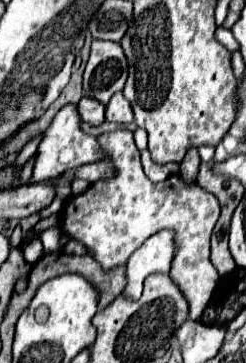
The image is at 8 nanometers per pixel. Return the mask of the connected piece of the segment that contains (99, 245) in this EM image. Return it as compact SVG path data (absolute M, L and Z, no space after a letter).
M121 129L105 133L99 137L99 143L107 151L107 159L115 165L117 175L109 181L93 183L85 193L67 201L61 213L65 233L95 251L95 259L105 269L111 269L127 263L131 253L143 245L147 237L163 229L173 229L177 255L169 275L189 303L189 319L197 321L219 281L219 273L209 261L209 239L219 217L219 201L197 185L185 185L179 175L173 175L163 183L149 181L141 167L139 149L133 143L133 131Z

